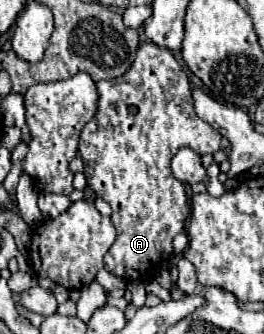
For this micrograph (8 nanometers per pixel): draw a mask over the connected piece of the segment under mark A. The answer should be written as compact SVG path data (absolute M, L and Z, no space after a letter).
M143 43L137 51L137 59L131 69L117 79L97 83L97 113L83 127L79 139L79 155L85 163L85 177L97 197L107 201L113 209L111 223L117 229L117 241L105 255L105 269L125 281L149 281L159 271L163 259L175 257L173 237L185 227L185 219L191 213L189 195L185 185L171 175L171 157L181 147L191 147L197 153L217 153L221 135L209 123L199 119L193 109L191 83L183 73L173 53L155 43Z

